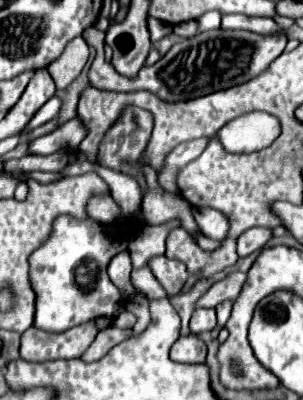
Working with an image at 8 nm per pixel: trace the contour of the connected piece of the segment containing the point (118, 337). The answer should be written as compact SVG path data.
M106 327L102 329L96 339L92 341L92 345L84 351L82 361L96 361L100 357L104 357L114 345L122 343L124 339L128 339L132 335L132 329L118 329L118 327Z

